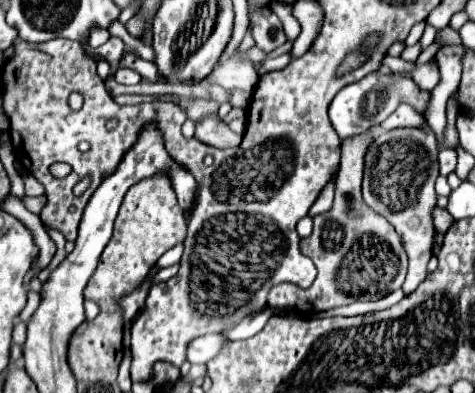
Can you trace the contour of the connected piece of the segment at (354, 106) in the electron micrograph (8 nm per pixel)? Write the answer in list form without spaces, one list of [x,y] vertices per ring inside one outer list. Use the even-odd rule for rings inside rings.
[[[368,74],[364,76],[360,82],[354,82],[354,84],[348,84],[346,88],[342,88],[332,104],[330,104],[330,122],[336,130],[336,134],[340,136],[340,140],[346,140],[350,136],[358,136],[362,132],[366,132],[368,128],[372,128],[374,124],[380,124],[386,120],[386,116],[390,116],[396,106],[400,102],[408,102],[412,104],[418,112],[424,112],[424,106],[428,102],[428,92],[422,92],[418,90],[418,86],[412,82],[412,80],[406,80],[406,78],[398,78],[394,74]]]

